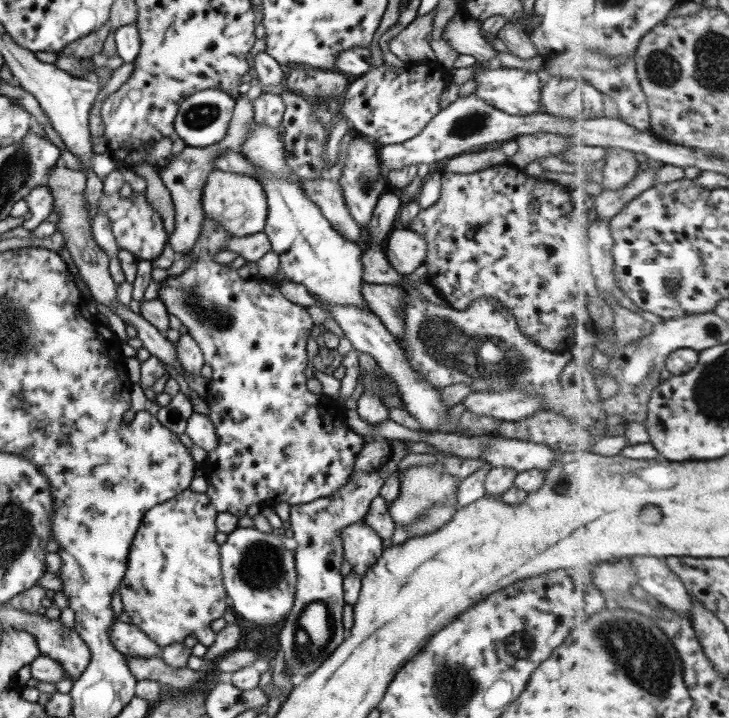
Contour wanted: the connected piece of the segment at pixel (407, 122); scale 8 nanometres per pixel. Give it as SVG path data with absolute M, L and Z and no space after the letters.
M384 62L351 81L340 98L338 115L347 118L352 131L379 146L402 144L418 136L440 109L440 96L447 88L448 71L424 71L413 75L407 66L396 72Z

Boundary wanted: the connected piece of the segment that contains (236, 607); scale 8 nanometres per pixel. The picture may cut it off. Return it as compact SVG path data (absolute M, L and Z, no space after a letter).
M248 523L236 527L236 530L227 536L227 540L220 545L220 560L223 585L229 596L230 608L235 614L260 626L270 626L285 620L294 606L297 589L297 572L292 545L288 544L286 538L279 536L277 530L261 532Z

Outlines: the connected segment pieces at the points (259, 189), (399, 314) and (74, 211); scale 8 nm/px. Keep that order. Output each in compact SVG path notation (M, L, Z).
M215 169L208 175L201 201L206 217L220 223L222 230L228 231L232 237L242 238L265 231L268 216L267 194L258 178Z
M365 281L361 283L360 291L362 291L362 299L368 303L370 311L382 319L388 332L391 332L396 340L403 339L406 305L404 305L402 293L394 285L389 287Z
M57 162L47 176L47 186L53 196L53 211L58 214L58 231L62 232L65 248L70 252L80 277L89 286L90 294L95 302L110 308L117 299L117 284L112 279L109 270L109 257L92 238L91 220L88 218L88 204L84 198L84 188L87 184L87 173L82 170L73 170Z

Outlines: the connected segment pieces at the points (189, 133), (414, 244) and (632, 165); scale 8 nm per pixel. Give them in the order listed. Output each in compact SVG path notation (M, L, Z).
M220 89L194 92L179 106L174 128L190 147L205 147L226 136L235 107L235 99Z
M394 228L384 244L384 252L392 268L406 276L425 264L428 245L424 235L409 229Z
M612 148L607 158L607 166L600 175L603 178L604 188L624 190L639 175L640 165L636 152Z

